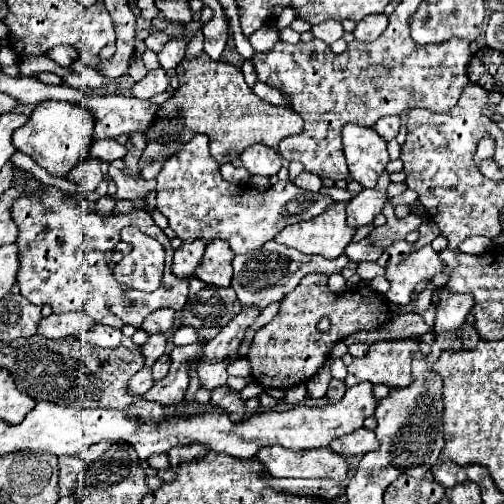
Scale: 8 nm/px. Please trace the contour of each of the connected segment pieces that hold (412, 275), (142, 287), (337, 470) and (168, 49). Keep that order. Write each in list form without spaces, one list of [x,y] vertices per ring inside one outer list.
[[[431,245],[413,251],[407,259],[397,265],[387,265],[387,279],[391,283],[387,299],[395,305],[407,305],[411,293],[419,281],[429,281],[433,275],[443,271],[443,261]]]
[[[133,253],[117,263],[117,281],[139,291],[155,291],[163,275],[165,253]]]
[[[263,447],[259,449],[257,457],[273,477],[301,477],[301,479],[333,477],[341,483],[351,469],[351,465],[339,453],[327,447],[307,451]]]
[[[171,39],[171,43],[167,43],[163,47],[163,51],[159,53],[161,67],[165,71],[175,69],[179,65],[179,61],[185,57],[185,51],[187,51],[187,41],[183,41],[183,39]]]

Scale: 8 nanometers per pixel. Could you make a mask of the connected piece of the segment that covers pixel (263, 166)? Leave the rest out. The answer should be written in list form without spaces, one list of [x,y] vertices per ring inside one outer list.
[[[251,145],[251,147],[247,147],[241,153],[241,161],[243,161],[243,167],[251,175],[273,177],[281,169],[279,153],[275,149],[271,149],[271,147],[267,147],[267,145]]]

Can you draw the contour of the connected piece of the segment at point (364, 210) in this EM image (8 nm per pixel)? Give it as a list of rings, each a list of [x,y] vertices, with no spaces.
[[[383,173],[373,189],[363,189],[355,199],[347,205],[347,223],[355,229],[361,225],[373,223],[375,215],[381,213],[383,203],[387,199],[387,187],[389,187],[389,173]]]

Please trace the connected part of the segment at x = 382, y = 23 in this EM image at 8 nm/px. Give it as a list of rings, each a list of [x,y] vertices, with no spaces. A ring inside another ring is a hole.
[[[383,13],[371,15],[371,17],[357,23],[357,29],[353,35],[357,41],[375,41],[387,29],[387,23],[389,23],[387,15],[383,15]]]

